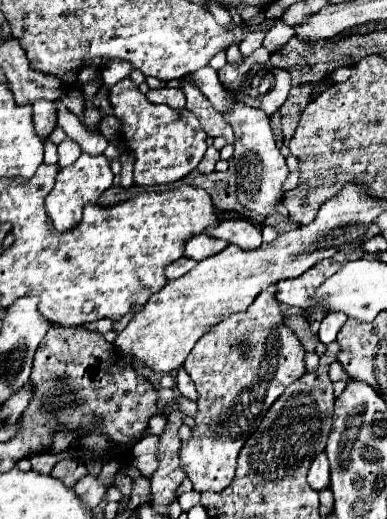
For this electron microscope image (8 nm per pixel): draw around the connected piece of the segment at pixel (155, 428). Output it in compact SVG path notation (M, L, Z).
M161 413L153 415L149 419L149 425L147 425L147 429L145 429L143 435L161 435L163 429L165 429L165 423L167 423L167 417L165 415L161 415Z

